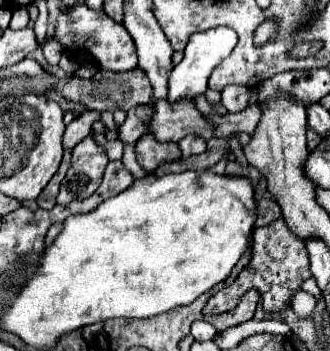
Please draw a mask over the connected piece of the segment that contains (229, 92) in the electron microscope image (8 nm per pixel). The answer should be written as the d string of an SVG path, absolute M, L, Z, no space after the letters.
M227 86L221 92L221 104L225 106L227 112L241 112L247 108L251 90L245 86Z

